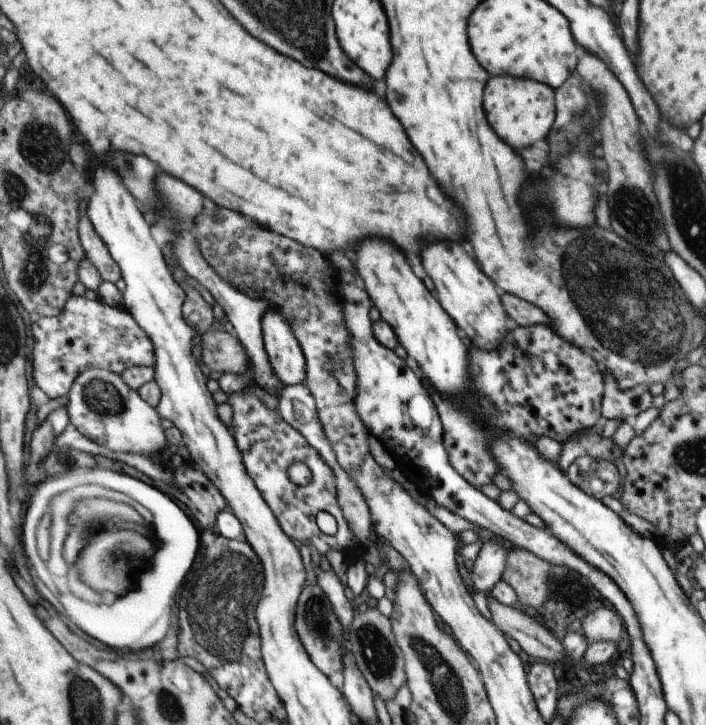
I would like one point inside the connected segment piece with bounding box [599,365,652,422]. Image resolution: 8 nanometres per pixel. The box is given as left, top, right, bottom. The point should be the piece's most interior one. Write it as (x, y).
(618, 404)

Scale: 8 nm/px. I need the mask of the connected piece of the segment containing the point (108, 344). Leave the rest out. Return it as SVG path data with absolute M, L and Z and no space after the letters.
M72 295L62 314L57 317L35 317L31 329L34 337L33 377L36 385L51 399L68 397L79 374L91 367L106 369L119 375L122 375L127 368L136 365L156 367L154 343L149 339L146 331L125 309L108 306L99 298L89 300L85 296Z

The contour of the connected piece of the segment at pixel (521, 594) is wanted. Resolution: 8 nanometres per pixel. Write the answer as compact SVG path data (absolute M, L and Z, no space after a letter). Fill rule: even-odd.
M509 547L501 579L515 592L517 601L537 610L547 599L550 566L527 550Z

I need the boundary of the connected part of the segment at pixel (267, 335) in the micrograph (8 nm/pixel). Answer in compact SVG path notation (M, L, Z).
M268 308L262 326L265 349L275 377L281 385L299 385L306 379L306 362L290 327L274 308Z

